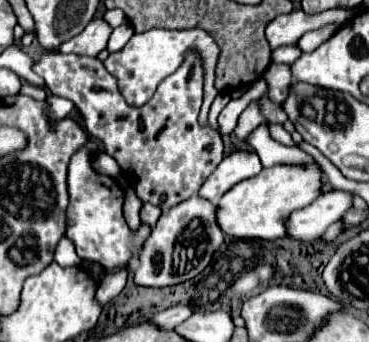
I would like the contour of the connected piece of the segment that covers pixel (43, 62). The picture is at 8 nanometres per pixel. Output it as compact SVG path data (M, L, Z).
M194 50L186 52L178 72L162 80L152 100L142 108L126 104L116 78L98 58L46 52L36 62L34 72L44 78L52 94L76 104L82 114L84 128L90 136L100 140L104 152L118 162L144 204L170 210L172 206L188 200L224 158L224 144L218 130L208 124L200 126L198 122L204 66L200 54Z

